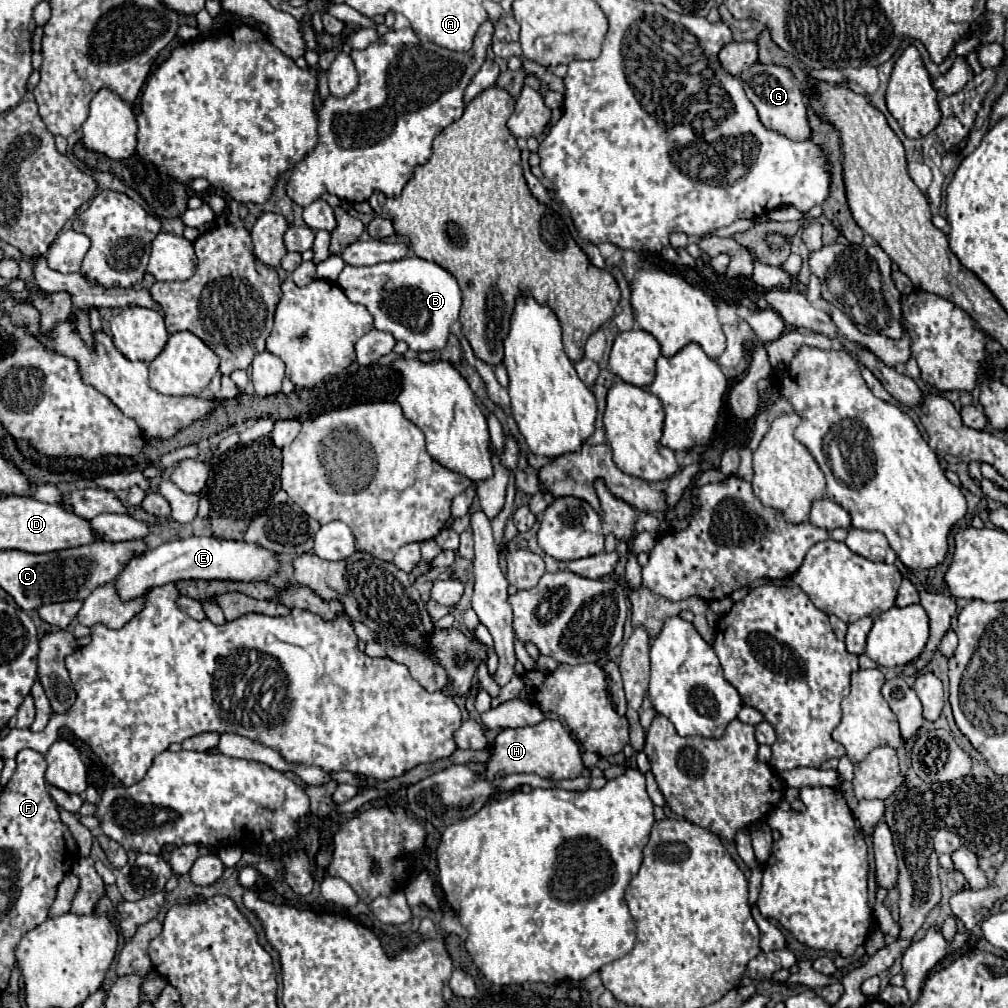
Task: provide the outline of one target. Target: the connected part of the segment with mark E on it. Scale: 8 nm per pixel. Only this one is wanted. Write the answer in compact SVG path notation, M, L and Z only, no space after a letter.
M193 536L185 540L175 540L161 544L153 550L131 558L121 570L119 578L113 580L115 592L121 602L145 596L149 590L165 586L177 580L231 580L231 582L259 582L267 580L279 570L279 560L273 550L263 550L263 546L239 542L239 540L221 540L215 536Z

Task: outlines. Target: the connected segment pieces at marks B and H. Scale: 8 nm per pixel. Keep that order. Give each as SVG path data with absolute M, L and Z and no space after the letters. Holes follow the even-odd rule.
M409 256L399 262L381 262L375 266L345 266L343 272L337 278L337 284L343 288L347 298L355 304L365 306L373 320L375 328L393 334L397 340L407 342L407 346L415 352L435 352L443 350L447 346L449 338L449 326L459 318L461 308L461 290L451 272L441 268L435 262L427 262L417 256ZM409 294L409 310L411 310L411 328L393 314L401 314L401 296ZM389 296L395 296L393 306L385 308L385 302Z
M543 720L535 726L525 726L525 728L507 728L503 730L495 742L489 746L491 750L491 760L487 762L487 772L485 778L493 780L495 776L505 776L505 774L515 774L515 772L535 772L541 778L577 778L583 772L583 760L581 760L581 750L577 742L571 738L569 730L559 722L559 720Z

